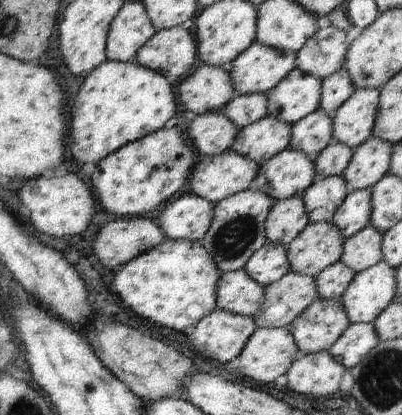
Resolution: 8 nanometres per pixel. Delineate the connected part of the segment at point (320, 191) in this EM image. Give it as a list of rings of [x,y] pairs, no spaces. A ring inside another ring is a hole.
[[[341,176],[317,177],[301,193],[310,223],[330,222],[347,194],[346,181]]]

